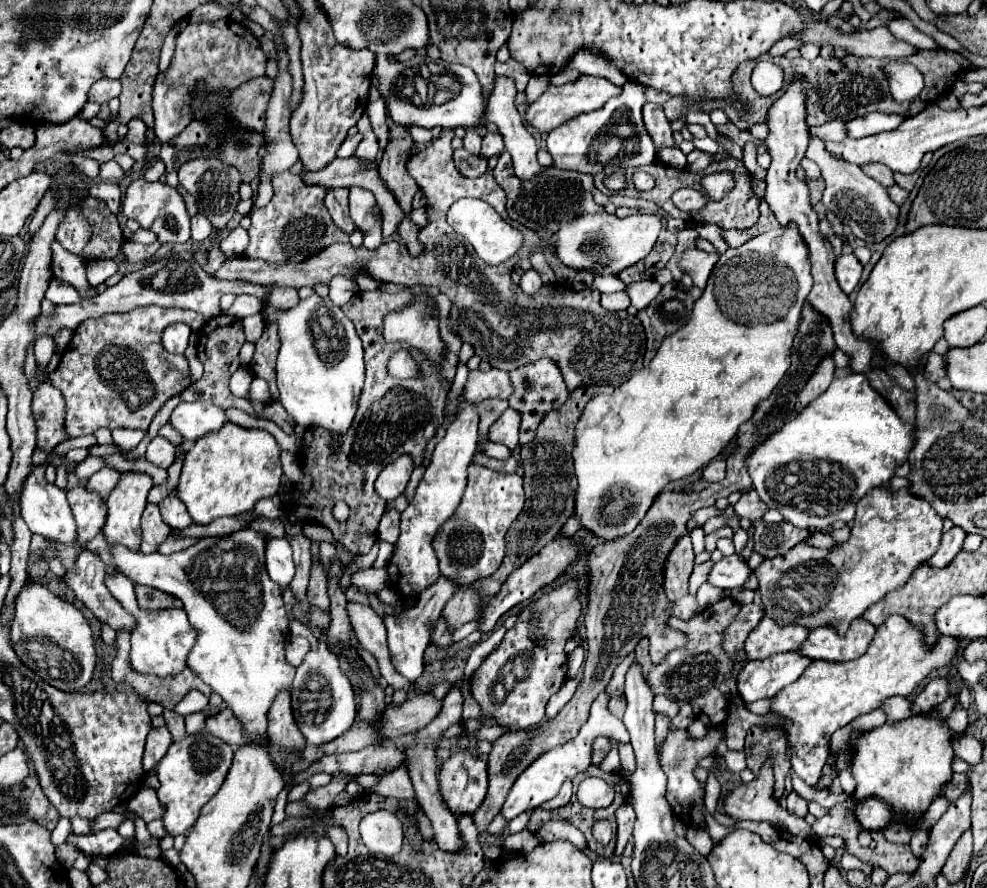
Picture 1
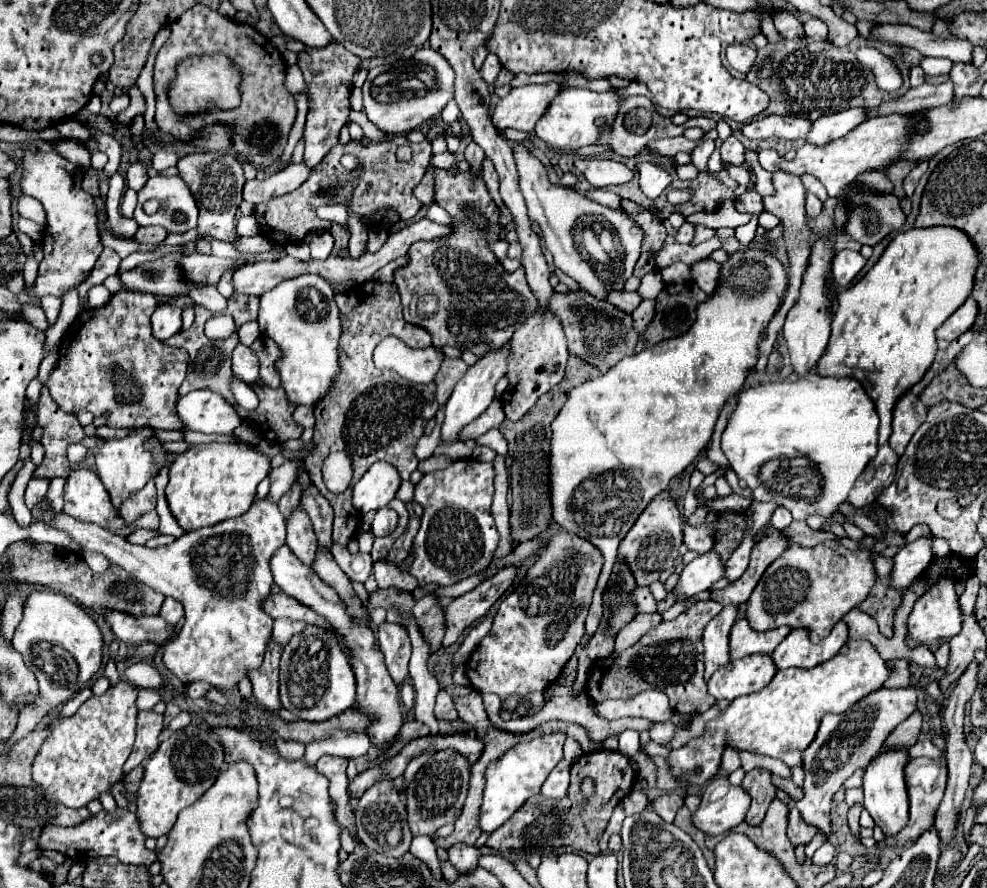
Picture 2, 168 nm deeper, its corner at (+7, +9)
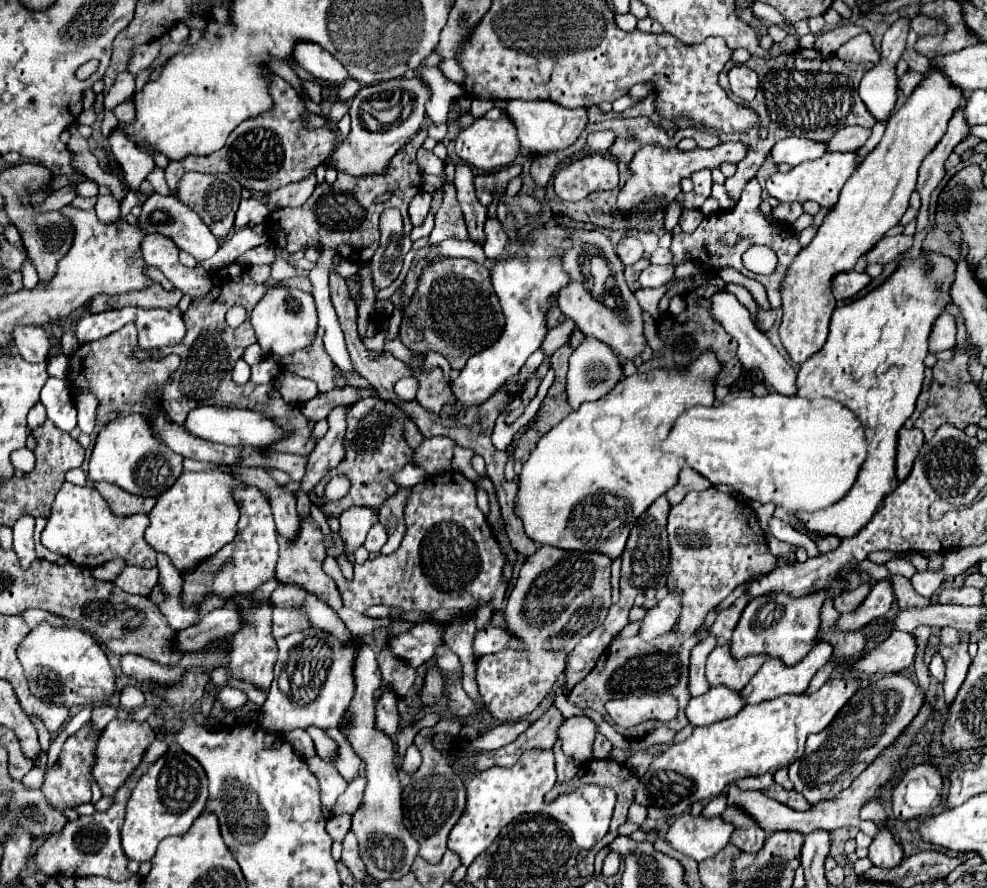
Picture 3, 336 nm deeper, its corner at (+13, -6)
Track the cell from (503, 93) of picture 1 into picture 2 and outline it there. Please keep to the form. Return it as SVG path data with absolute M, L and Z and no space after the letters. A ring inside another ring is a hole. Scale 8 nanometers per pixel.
M515 144L513 152L529 218L539 222L545 238L545 248L553 254L555 266L571 276L579 290L591 294L595 300L607 300L611 290L621 292L623 284L631 278L639 258L643 240L641 228L623 210L611 210L591 198L581 196L579 192L565 190L563 186L553 186L547 180L545 166L521 144Z

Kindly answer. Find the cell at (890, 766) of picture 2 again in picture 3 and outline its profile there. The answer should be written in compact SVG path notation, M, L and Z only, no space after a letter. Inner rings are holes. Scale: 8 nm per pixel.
M877 825L877 835L869 845L869 859L877 867L895 867L901 863L903 851L887 825Z

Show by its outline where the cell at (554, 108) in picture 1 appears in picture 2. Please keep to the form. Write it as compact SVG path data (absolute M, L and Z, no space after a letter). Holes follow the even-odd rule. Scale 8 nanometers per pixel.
M529 84L521 88L513 88L505 98L495 102L491 120L499 132L505 128L515 128L521 132L531 132L537 124L539 116L549 106L549 100L561 90L559 84Z

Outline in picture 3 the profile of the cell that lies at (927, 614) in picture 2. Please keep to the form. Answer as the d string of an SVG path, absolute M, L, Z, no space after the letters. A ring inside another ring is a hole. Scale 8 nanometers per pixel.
M893 631L885 641L877 643L877 647L857 659L855 669L869 673L899 673L913 665L917 655L917 639L915 635L907 635L905 631Z

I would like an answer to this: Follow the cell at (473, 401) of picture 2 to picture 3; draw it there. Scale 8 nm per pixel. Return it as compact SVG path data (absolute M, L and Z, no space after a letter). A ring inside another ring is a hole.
M553 227L527 233L527 237L533 239L533 247L525 249L525 257L503 259L491 271L491 283L501 299L501 307L505 313L505 331L493 347L475 353L461 369L461 375L451 383L451 389L463 409L483 405L497 389L503 387L509 377L517 375L527 357L541 347L547 335L545 313L549 309L549 297L553 293L559 293L559 289L569 283L569 277L561 269L561 263L557 259L559 249L571 245L567 241L567 231L563 231L561 227Z

